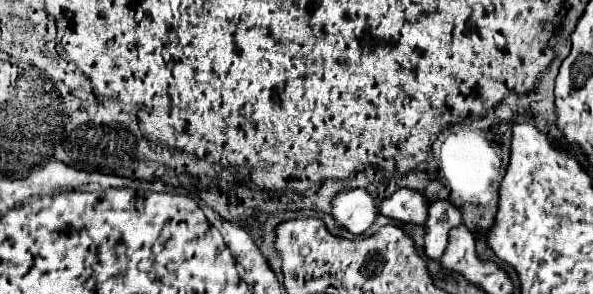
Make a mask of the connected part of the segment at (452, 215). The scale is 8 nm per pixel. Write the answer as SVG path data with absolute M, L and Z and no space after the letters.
M435 200L429 204L429 218L425 222L427 236L425 236L425 252L429 258L439 260L439 254L447 248L449 232L455 226L461 226L461 214L451 206L447 200Z

